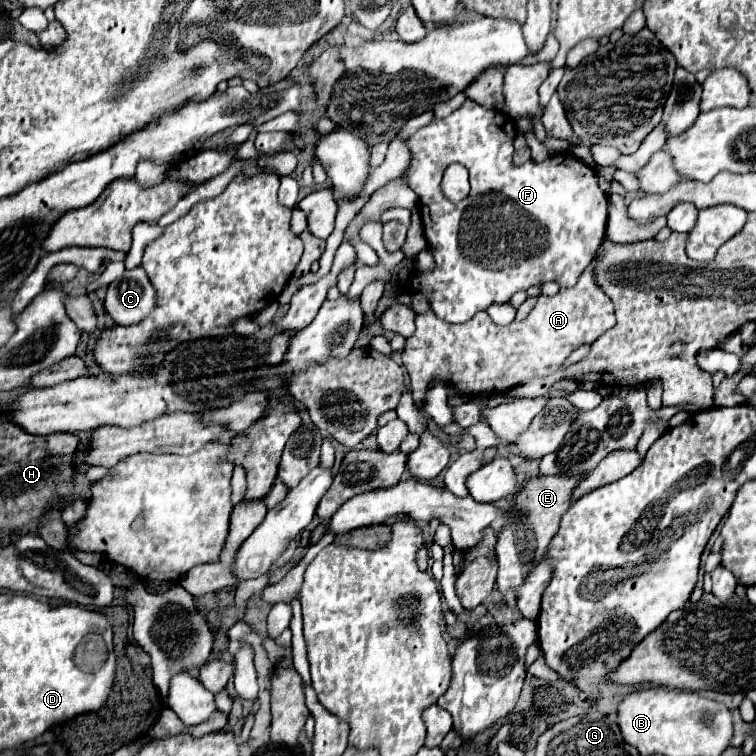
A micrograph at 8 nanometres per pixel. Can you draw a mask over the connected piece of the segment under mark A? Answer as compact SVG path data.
M587 267L587 271L583 271L583 275L575 283L575 287L561 289L553 297L539 295L537 305L533 307L533 311L529 313L529 317L525 321L513 321L511 325L499 327L489 319L489 315L485 311L481 311L463 325L451 325L451 323L439 319L433 311L427 311L427 313L419 313L415 317L415 325L417 325L417 329L407 339L407 347L403 349L403 365L405 365L409 381L411 381L413 401L421 409L421 403L425 399L425 393L429 391L431 379L445 381L449 387L453 387L461 393L499 395L531 377L553 375L577 347L591 345L605 331L609 331L615 325L615 313L613 313L611 299L607 299L607 295L595 285L593 269Z

